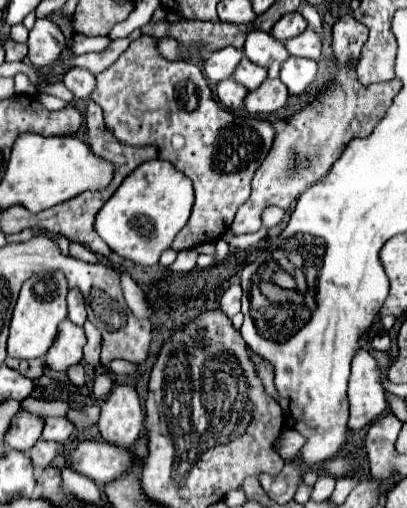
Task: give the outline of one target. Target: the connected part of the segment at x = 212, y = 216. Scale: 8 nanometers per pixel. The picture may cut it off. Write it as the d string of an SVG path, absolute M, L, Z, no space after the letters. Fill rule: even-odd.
M140 36L104 72L96 76L92 100L102 106L104 120L112 134L124 144L156 144L160 158L172 162L186 174L196 192L196 202L188 224L172 242L172 250L190 250L196 244L216 242L230 228L238 206L250 196L250 182L256 168L266 158L274 134L264 118L234 116L222 110L208 88L202 70L186 60L166 60L156 48L156 38ZM174 136L184 138L182 148L174 148Z

